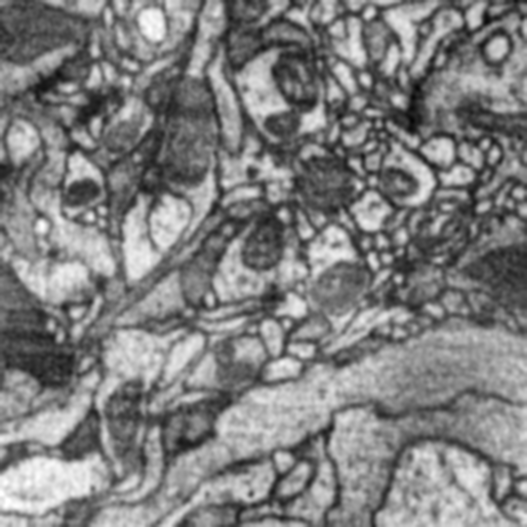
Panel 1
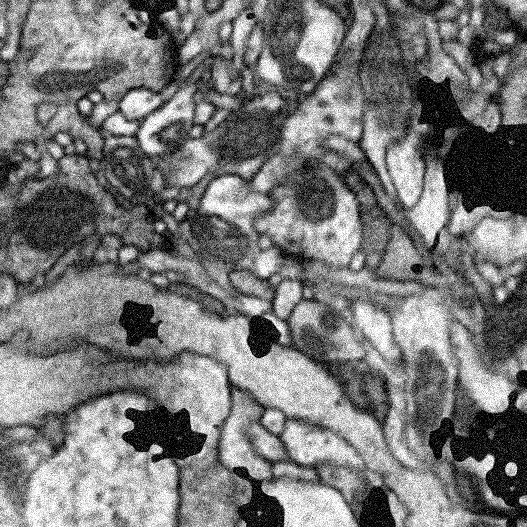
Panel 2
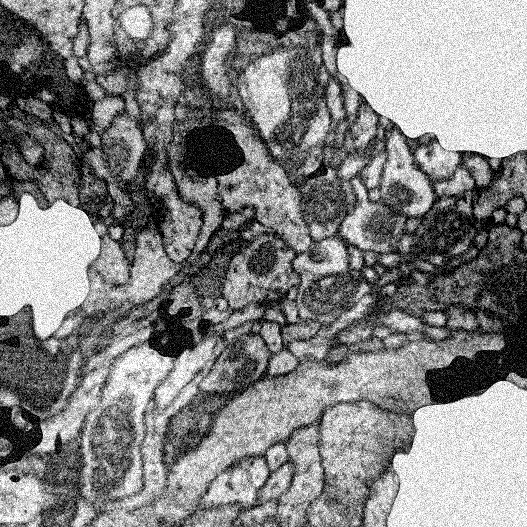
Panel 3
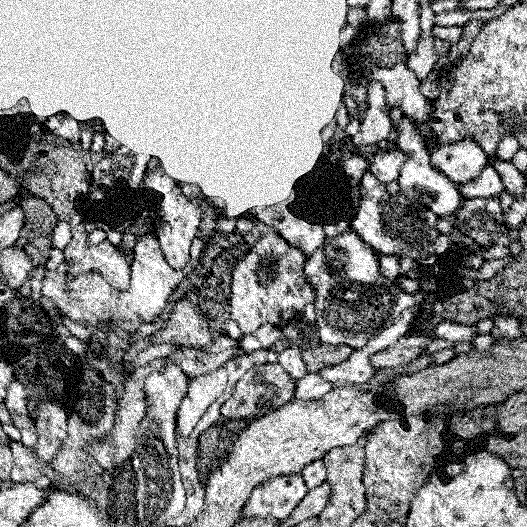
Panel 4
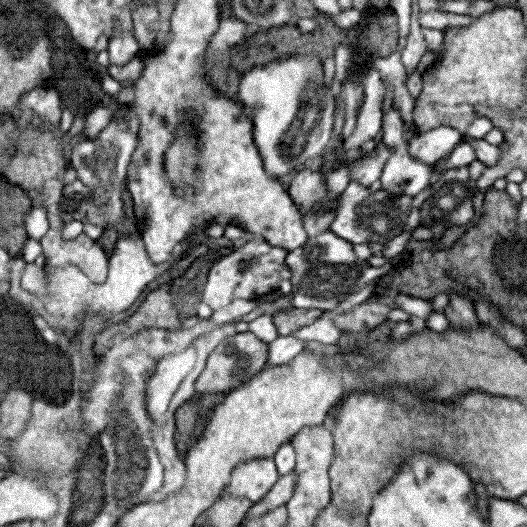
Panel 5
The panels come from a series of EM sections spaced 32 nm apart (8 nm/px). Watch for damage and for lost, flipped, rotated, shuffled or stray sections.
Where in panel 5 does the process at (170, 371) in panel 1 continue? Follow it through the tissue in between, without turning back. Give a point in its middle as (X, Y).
(174, 368)

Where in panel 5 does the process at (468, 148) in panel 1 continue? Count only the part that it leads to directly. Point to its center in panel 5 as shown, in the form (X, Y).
(486, 153)

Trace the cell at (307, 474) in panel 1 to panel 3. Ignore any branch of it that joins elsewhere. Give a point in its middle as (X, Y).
(279, 483)

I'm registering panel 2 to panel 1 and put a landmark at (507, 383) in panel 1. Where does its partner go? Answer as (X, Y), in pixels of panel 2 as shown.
(50, 337)

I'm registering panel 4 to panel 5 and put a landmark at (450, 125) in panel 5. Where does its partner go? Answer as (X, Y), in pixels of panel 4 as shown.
(475, 141)

